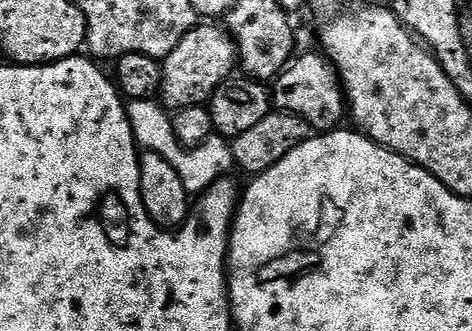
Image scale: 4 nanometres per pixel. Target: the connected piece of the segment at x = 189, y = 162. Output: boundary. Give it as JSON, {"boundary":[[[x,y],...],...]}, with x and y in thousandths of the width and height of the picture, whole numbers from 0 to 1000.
{"boundary":[[[280,305],[269,314],[271,356],[280,363],[280,399],[288,408],[290,435],[305,456],[328,456],[345,474],[386,541],[400,583],[430,583],[453,559],[458,541],[494,514],[492,447],[485,423],[447,414],[424,444],[398,453],[383,441],[369,408],[358,338],[331,305]]]}

